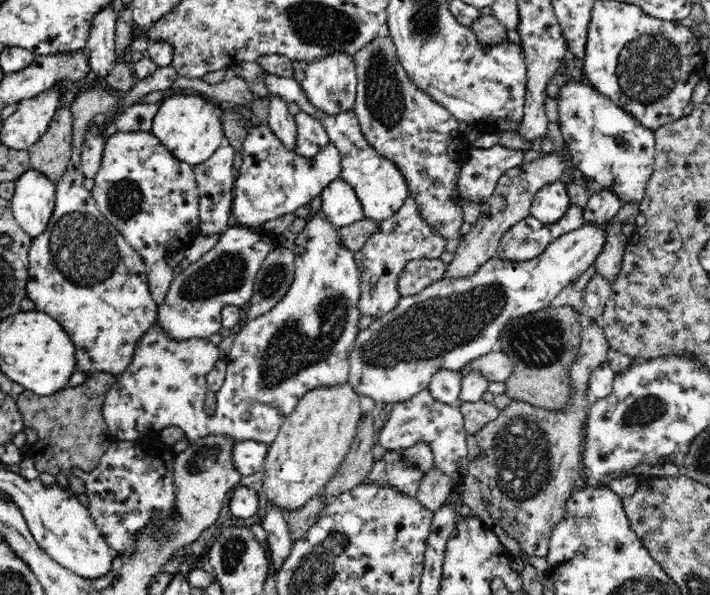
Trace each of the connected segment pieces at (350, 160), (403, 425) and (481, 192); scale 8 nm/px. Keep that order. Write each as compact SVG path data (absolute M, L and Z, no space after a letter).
M267 74L266 76L268 94L278 94L283 100L288 103L294 102L301 108L301 112L306 112L310 116L315 117L328 134L329 142L338 149L340 159L342 159L341 177L356 191L365 218L382 222L391 218L395 212L406 202L410 194L408 181L397 164L386 159L382 154L379 154L368 139L363 136L358 118L353 110L340 112L336 116L331 116L318 107L313 106L304 89L295 78L282 78Z
M424 389L408 400L393 404L393 408L389 412L389 419L380 430L379 443L388 450L408 449L416 443L428 443L434 455L434 465L438 469L442 469L442 473L446 473L448 476L452 475L455 485L462 483L463 478L469 474L467 468L469 467L468 461L470 459L466 455L468 454L468 438L466 435L463 414L460 412L459 407L436 400L430 389Z
M498 144L486 149L476 147L458 172L460 196L484 202L494 192L498 179L523 161L524 152L520 150L508 150Z

